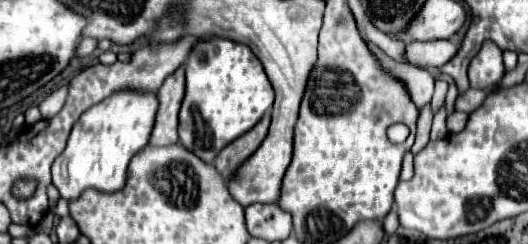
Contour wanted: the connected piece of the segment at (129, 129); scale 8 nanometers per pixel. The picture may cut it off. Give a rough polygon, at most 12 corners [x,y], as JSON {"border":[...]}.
{"border":[[154,93],[84,111],[52,165],[70,203],[124,189],[150,139]]}

